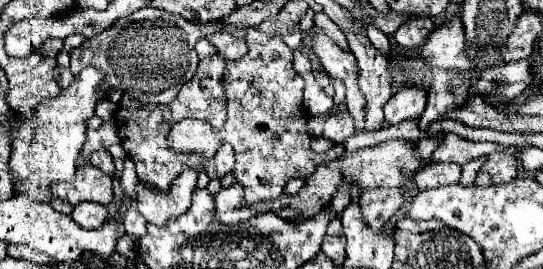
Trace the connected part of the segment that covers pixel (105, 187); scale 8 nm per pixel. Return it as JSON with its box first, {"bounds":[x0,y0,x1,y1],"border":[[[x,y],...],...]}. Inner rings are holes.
{"bounds":[53,163,113,205],"border":[[[83,163],[77,167],[75,181],[73,183],[53,183],[53,193],[63,199],[69,205],[75,205],[79,201],[97,201],[107,205],[113,199],[111,189],[113,177],[105,175],[103,171],[95,169],[89,163]]]}

